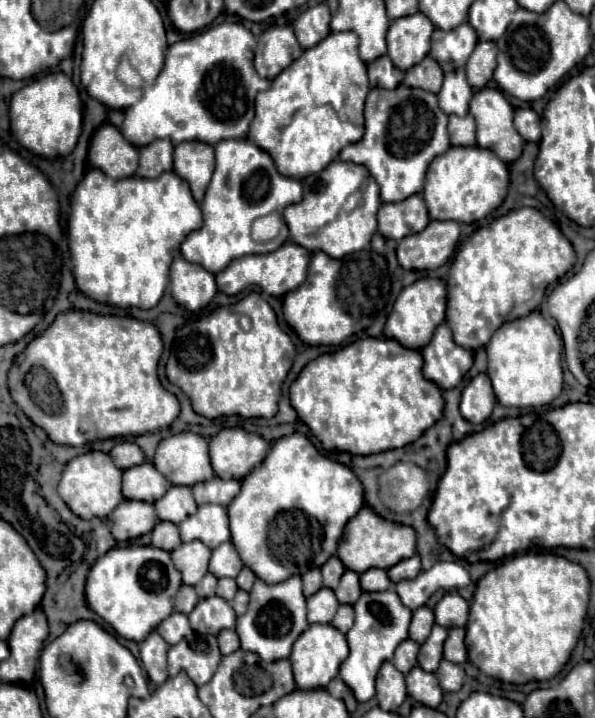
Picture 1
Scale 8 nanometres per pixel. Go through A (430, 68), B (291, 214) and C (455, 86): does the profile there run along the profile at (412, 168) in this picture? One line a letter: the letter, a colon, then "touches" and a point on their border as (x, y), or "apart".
A: touches (419, 88)
B: touches (368, 172)
C: touches (439, 106)

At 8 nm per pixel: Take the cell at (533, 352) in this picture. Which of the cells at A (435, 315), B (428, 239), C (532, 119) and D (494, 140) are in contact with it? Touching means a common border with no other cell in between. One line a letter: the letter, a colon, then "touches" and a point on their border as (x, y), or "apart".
A: apart
B: apart
C: apart
D: apart

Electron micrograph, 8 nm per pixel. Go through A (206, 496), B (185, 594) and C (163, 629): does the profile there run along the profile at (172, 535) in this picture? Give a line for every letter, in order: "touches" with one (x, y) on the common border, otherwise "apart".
A: apart
B: apart
C: apart

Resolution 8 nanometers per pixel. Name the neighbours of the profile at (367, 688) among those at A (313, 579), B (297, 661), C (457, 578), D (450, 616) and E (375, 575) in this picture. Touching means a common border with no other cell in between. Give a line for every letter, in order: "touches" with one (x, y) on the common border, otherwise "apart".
A: apart
B: touches (347, 654)
C: touches (401, 600)
D: apart
E: touches (379, 590)

